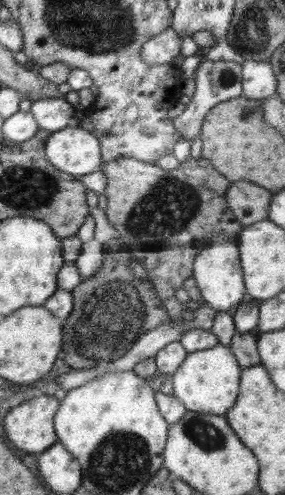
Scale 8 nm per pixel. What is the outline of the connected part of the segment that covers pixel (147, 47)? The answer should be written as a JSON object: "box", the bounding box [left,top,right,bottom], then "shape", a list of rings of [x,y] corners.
{"box":[141,27,181,66],"shape":[[[172,27],[142,44],[141,58],[147,65],[163,66],[180,53],[181,37]]]}

